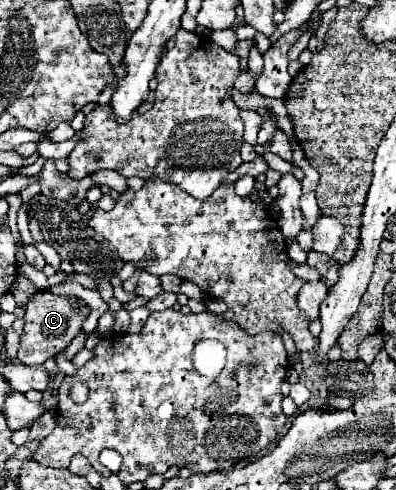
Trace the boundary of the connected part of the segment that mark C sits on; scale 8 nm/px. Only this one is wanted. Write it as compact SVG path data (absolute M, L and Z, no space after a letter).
M39 291L25 307L25 329L21 335L21 347L17 359L23 365L41 365L47 359L53 359L61 349L65 349L75 335L81 333L81 325L87 319L73 303L81 301L79 297L53 297L49 291Z

